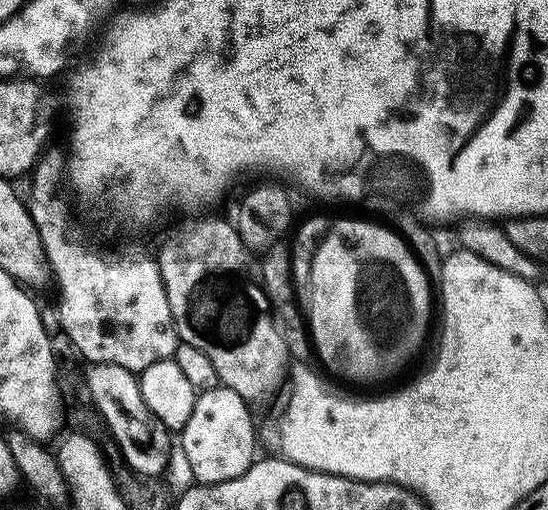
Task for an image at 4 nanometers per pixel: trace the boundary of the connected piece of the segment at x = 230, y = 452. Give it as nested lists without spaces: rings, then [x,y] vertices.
[[[222,384],[212,385],[196,397],[193,416],[189,416],[181,431],[183,458],[196,483],[228,482],[244,474],[256,461],[255,422],[251,419],[251,410],[245,399]]]

